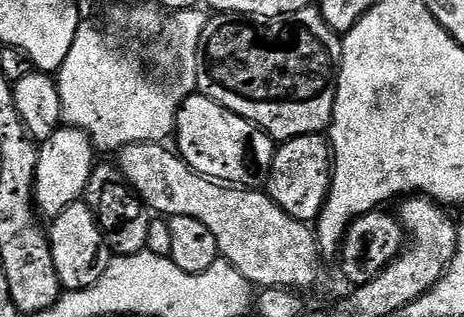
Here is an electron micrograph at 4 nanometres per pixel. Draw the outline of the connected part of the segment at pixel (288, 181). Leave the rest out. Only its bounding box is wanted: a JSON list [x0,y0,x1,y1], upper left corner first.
[264,134,334,225]

